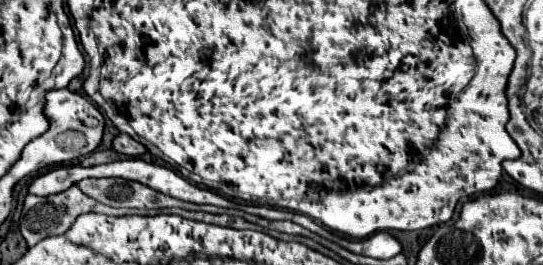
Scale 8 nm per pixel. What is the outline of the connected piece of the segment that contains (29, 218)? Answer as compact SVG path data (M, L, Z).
M69 187L59 195L49 195L49 197L37 197L37 195L27 195L23 201L23 217L19 221L19 231L27 243L27 247L33 247L35 243L39 243L43 237L51 237L51 235L63 235L67 233L67 229L73 225L73 221L83 215L83 213L105 213L105 215L135 215L135 209L113 209L113 207L105 207L101 203L97 203L95 199L87 197L85 193L79 191L79 187Z

